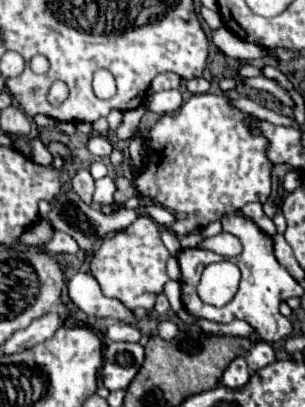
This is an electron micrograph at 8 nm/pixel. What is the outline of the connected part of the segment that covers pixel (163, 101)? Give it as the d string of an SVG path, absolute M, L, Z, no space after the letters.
M176 89L158 91L158 93L152 93L148 97L148 109L154 111L154 113L158 113L158 115L174 113L180 105L182 105L182 95Z

